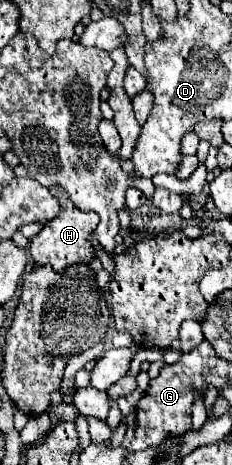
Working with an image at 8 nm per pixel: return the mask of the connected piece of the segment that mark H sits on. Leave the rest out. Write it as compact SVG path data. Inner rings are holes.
M52 186L52 194L60 200L60 214L50 220L32 240L30 240L30 256L36 266L52 266L56 272L74 266L74 264L90 264L96 258L96 250L92 248L92 230L98 226L96 212L78 210L68 198L64 188Z

